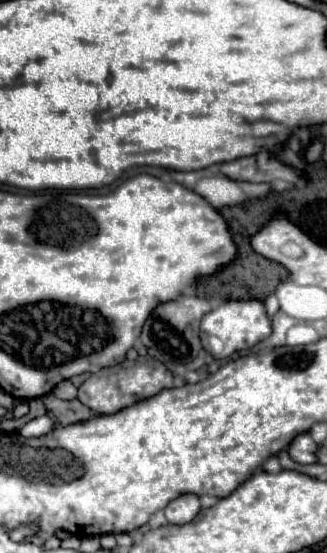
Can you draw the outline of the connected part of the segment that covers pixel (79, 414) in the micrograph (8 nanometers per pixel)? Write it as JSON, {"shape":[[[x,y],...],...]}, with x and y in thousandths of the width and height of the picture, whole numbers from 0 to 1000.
{"shape":[[[150,711],[131,718],[131,729],[138,729],[144,743],[180,758],[187,769],[248,765],[248,761],[272,761],[284,754],[284,747],[235,722],[193,725],[193,722],[174,722],[162,711]]]}

